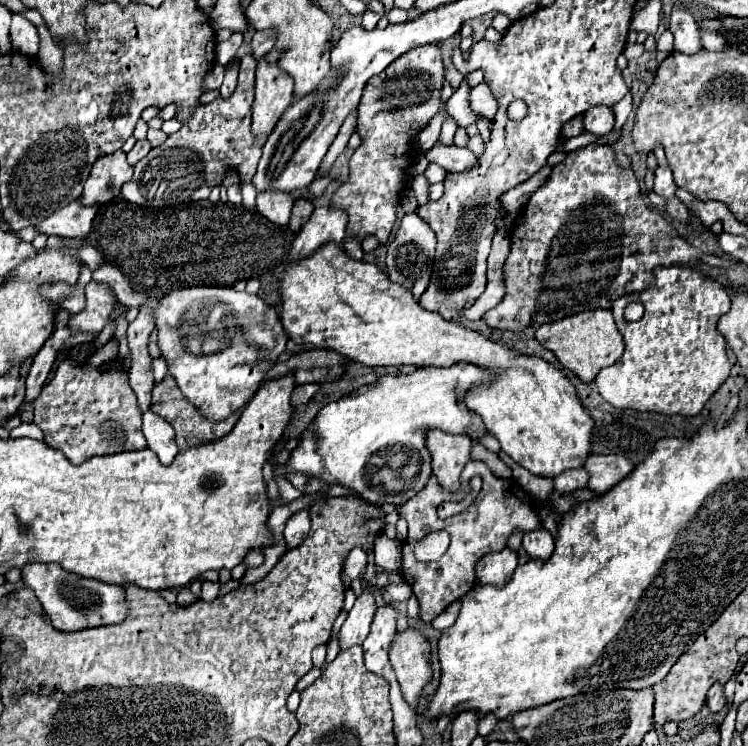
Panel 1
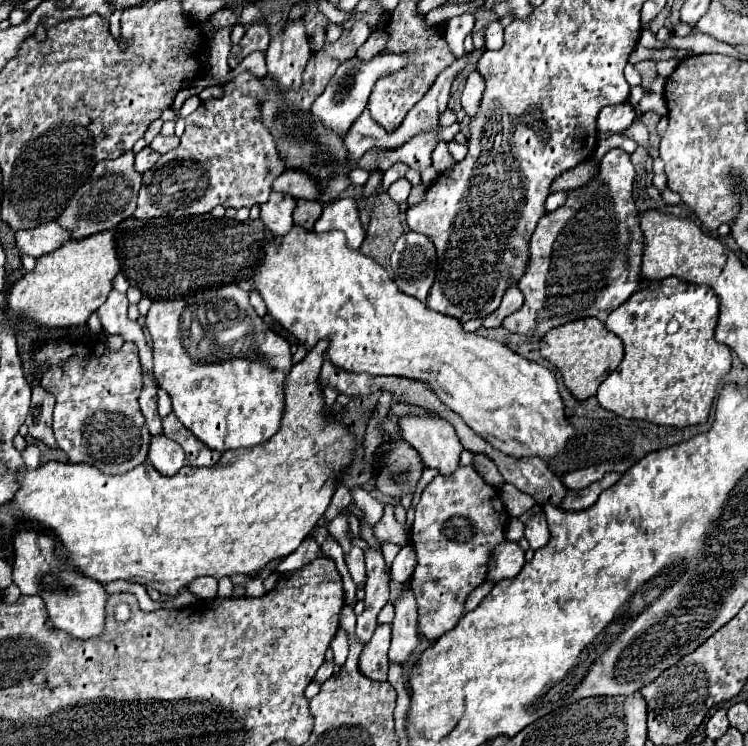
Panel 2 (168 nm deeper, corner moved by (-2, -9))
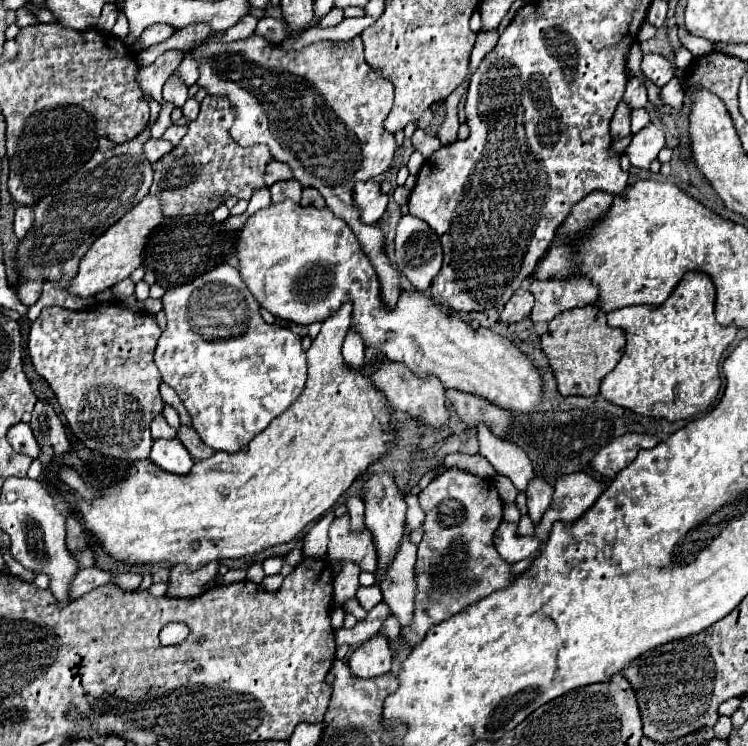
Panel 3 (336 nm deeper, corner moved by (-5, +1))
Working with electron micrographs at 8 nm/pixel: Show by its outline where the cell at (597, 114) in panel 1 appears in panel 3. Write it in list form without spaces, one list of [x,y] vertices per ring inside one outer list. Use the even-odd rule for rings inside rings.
[[[629,78],[623,100],[631,108],[643,108],[643,104],[647,104],[647,86],[643,84],[641,78]]]

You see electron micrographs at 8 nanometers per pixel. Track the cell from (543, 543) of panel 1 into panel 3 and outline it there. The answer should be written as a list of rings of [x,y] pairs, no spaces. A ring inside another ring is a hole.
[[[539,476],[531,478],[531,482],[527,486],[527,510],[529,510],[529,516],[535,524],[541,520],[543,512],[549,508],[551,496],[553,496],[553,486],[549,486]]]

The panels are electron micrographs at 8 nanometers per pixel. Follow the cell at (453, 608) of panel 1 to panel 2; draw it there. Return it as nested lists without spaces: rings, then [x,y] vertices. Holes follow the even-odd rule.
[[[485,581],[483,584],[475,588],[466,600],[464,614],[475,609],[478,604],[480,604],[480,602],[489,594],[494,584],[495,582]]]

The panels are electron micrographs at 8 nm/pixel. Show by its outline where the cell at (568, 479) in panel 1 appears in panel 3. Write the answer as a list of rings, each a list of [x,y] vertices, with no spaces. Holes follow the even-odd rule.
[[[623,434],[593,458],[593,468],[607,478],[615,478],[615,474],[619,474],[637,458],[639,450],[653,448],[657,442],[657,436],[651,434]]]

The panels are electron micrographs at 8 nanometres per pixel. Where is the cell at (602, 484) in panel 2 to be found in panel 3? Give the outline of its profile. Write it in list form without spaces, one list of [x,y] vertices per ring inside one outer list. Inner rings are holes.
[[[575,472],[559,476],[553,492],[553,500],[543,514],[543,520],[535,524],[535,538],[545,542],[555,522],[573,524],[583,516],[583,512],[595,504],[595,500],[605,490],[605,484],[595,480],[587,472]]]

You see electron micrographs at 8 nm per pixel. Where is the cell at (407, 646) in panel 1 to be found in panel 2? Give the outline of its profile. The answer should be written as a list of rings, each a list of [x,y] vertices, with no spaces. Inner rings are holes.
[[[412,590],[402,592],[394,602],[394,622],[392,622],[392,646],[388,652],[390,662],[404,664],[412,650],[418,646],[418,630],[416,630],[416,602]]]

